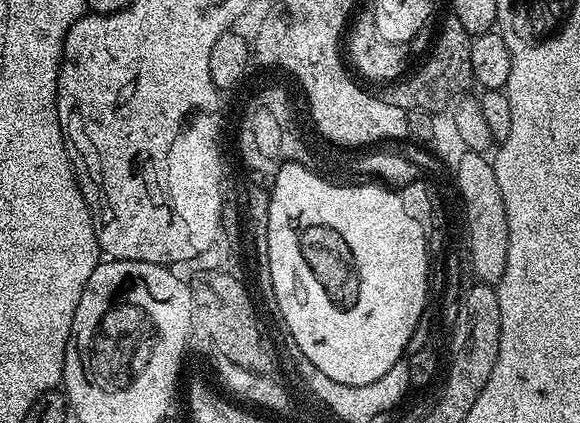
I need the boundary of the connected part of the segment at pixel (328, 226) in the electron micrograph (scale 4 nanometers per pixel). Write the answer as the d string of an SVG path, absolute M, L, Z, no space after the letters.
M285 161L276 171L276 179L270 188L270 224L268 225L268 260L269 274L272 277L274 294L278 306L285 317L290 333L297 341L298 348L305 353L306 359L318 372L326 372L330 380L338 380L338 384L374 384L378 376L386 376L394 364L405 357L406 351L413 341L415 328L421 325L425 317L424 305L429 293L430 255L429 235L408 219L408 214L400 211L400 197L395 189L379 184L351 184L339 186L336 182L327 182L323 173L316 173L296 162Z

